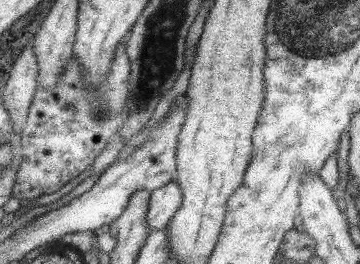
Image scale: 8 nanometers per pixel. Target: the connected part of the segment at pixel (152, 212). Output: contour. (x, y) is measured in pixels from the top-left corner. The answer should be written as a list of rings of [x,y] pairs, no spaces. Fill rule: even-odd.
[[[171,180],[167,185],[150,190],[148,211],[146,212],[146,225],[150,231],[158,231],[167,227],[173,215],[180,209],[182,203],[181,188]]]

